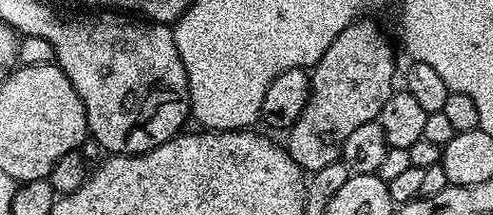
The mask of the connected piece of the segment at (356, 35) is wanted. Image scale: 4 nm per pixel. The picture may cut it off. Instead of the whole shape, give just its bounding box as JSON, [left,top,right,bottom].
[284,18,396,174]

